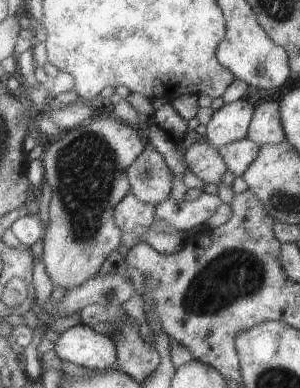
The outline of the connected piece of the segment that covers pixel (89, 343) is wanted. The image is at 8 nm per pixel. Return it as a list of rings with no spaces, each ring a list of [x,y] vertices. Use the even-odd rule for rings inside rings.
[[[78,324],[64,330],[55,342],[54,350],[60,360],[88,370],[101,371],[116,365],[114,342],[86,325]]]

